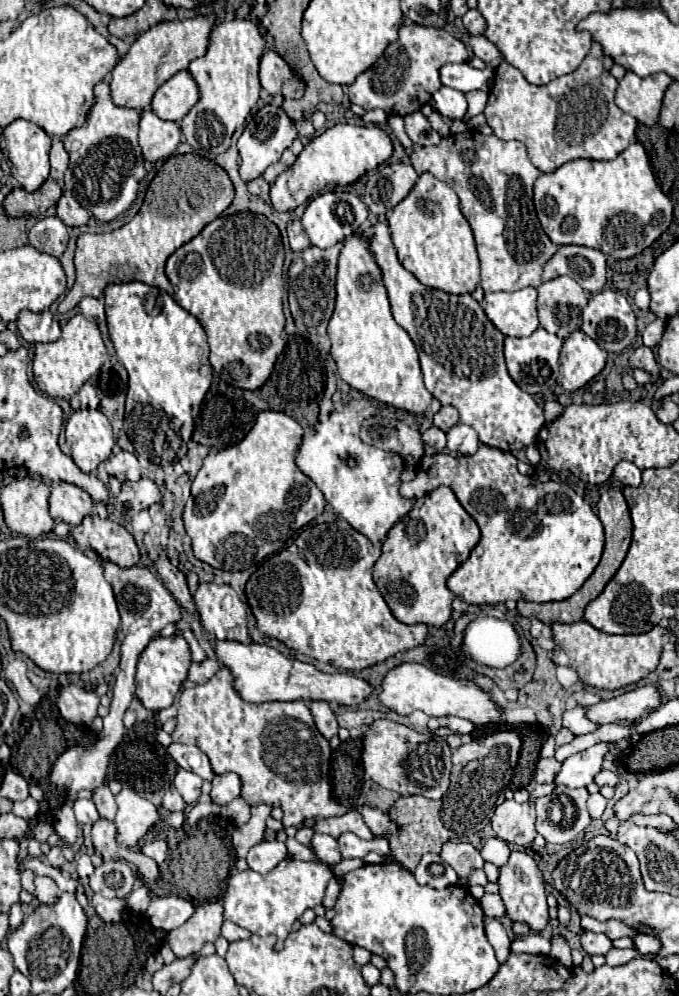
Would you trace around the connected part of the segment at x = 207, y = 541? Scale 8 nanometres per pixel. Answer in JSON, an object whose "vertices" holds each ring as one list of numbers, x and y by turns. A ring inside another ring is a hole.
{"vertices":[[269,410,259,412,255,426,239,444,211,452,205,458,199,474,193,480,191,504,185,506,183,512,185,530,193,540,193,552,199,560,227,572,247,570,253,564,261,562,265,556,279,552,301,526,323,512,323,492,295,464,295,454,301,440,303,428,291,416]]}

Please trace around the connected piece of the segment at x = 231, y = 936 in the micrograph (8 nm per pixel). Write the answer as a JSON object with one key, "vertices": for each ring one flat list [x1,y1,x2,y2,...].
{"vertices":[[225,922,223,924,223,936,229,940,229,942,235,942,235,940,245,940,251,936,249,930,237,926,237,924,231,924,231,922]]}

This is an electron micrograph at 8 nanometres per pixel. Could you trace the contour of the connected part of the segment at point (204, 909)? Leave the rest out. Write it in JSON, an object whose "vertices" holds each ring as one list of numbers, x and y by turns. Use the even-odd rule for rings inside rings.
{"vertices":[[219,902,201,904,197,906,197,912,185,924,181,924,181,928,167,934,165,944,175,952,177,958,185,958,199,952,203,944,215,942,221,936,221,924,223,906]]}

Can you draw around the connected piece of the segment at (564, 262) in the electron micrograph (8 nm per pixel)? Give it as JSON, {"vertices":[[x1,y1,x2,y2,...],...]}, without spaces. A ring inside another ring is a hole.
{"vertices":[[561,246,547,262,543,280,553,280,563,274,577,280,587,292,601,292,607,280,607,256,587,246]]}

